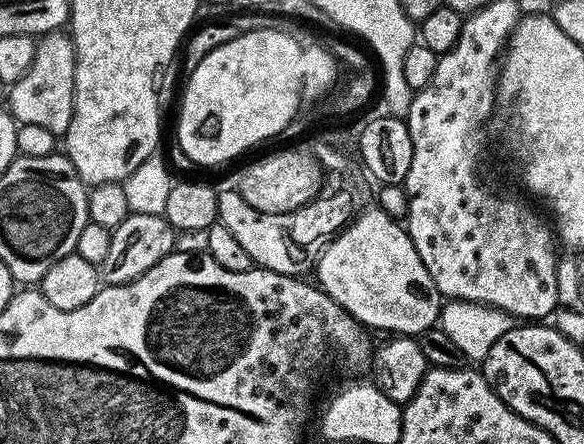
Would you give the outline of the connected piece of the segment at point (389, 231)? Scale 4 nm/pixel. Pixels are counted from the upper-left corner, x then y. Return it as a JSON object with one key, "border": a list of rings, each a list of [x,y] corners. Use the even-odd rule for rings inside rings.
{"border":[[[366,210],[352,222],[327,245],[331,245],[327,250],[323,249],[319,253],[316,259],[317,285],[363,327],[390,330],[386,332],[394,336],[417,336],[425,330],[435,329],[444,299],[432,276],[428,276],[428,268],[424,268],[424,260],[420,260],[420,252],[416,252],[405,225],[399,219],[397,222],[396,219],[389,218],[382,210]]]}

